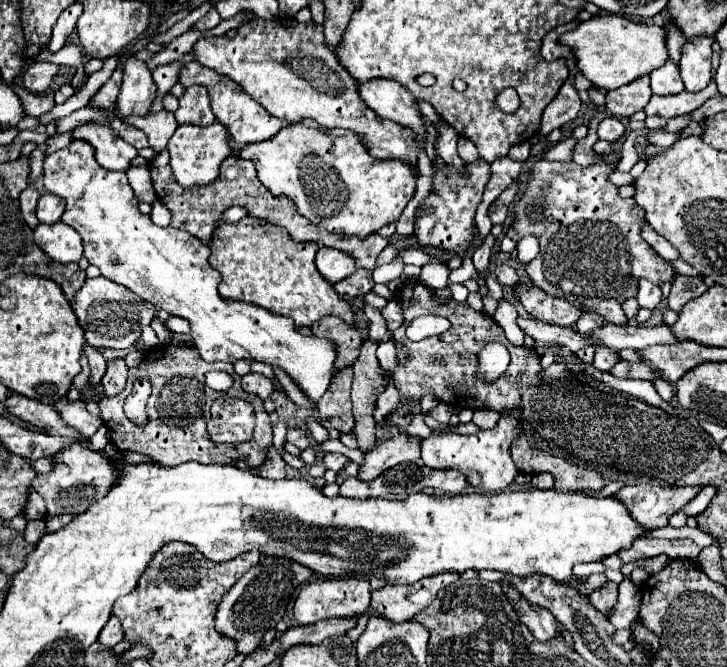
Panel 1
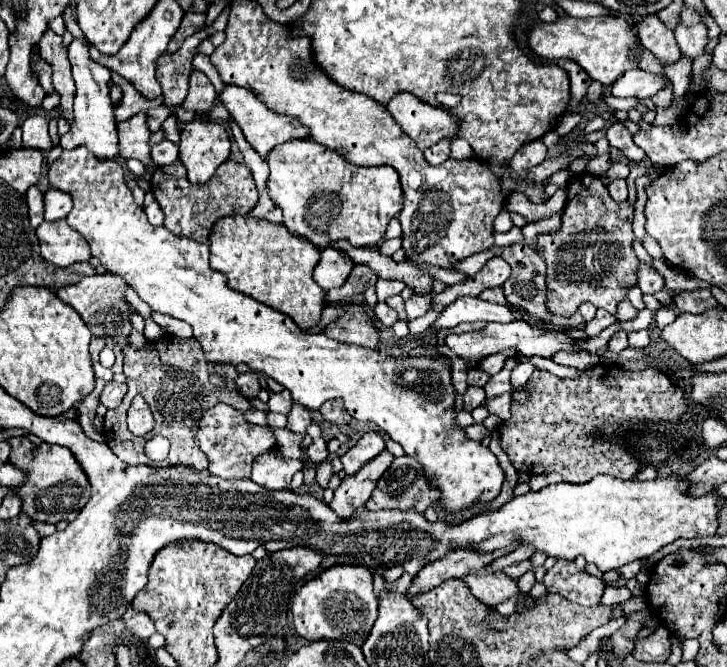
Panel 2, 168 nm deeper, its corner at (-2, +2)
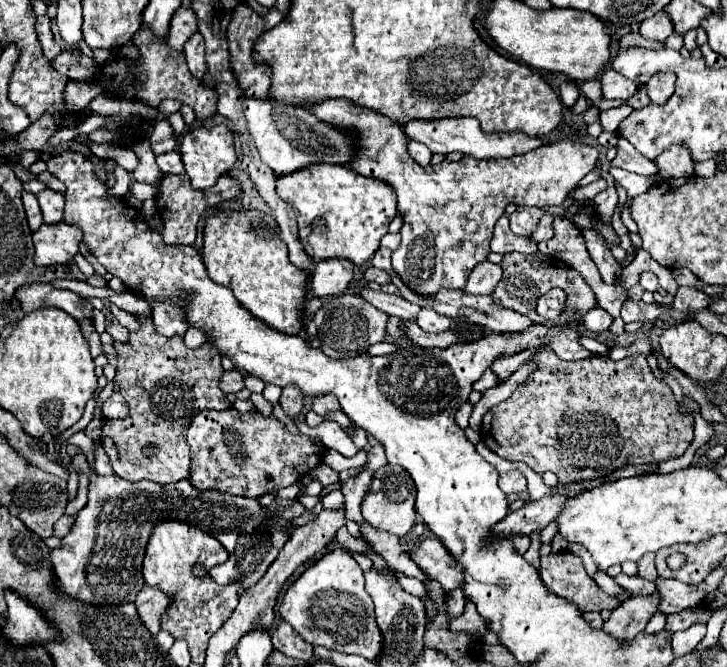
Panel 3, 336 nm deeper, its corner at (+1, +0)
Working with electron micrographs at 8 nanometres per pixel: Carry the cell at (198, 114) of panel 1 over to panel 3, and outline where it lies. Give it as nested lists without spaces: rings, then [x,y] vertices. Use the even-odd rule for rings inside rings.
[[[198,32],[188,38],[188,44],[184,46],[184,54],[192,76],[202,80],[206,74],[206,58],[204,58],[204,38]]]

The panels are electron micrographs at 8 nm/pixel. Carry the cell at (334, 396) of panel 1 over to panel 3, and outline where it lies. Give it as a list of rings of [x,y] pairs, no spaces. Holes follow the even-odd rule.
[[[320,396],[320,398],[314,400],[314,406],[312,406],[312,410],[316,414],[320,414],[320,416],[324,416],[324,414],[328,414],[332,410],[338,410],[338,408],[340,408],[340,404],[338,404],[336,396]]]

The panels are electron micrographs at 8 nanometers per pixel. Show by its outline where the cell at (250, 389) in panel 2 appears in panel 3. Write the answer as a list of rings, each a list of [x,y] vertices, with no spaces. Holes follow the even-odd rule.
[[[234,368],[234,370],[224,370],[224,376],[220,378],[220,390],[230,394],[238,392],[244,388],[244,376]]]

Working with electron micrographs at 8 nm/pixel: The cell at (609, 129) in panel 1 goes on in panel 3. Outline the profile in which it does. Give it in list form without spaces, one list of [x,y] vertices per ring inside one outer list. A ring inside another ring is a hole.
[[[618,138],[616,150],[618,150],[618,154],[612,160],[612,166],[628,170],[628,172],[634,172],[634,174],[640,174],[640,176],[654,176],[654,174],[658,174],[656,162],[648,160],[642,154],[638,154],[638,150],[626,138]]]

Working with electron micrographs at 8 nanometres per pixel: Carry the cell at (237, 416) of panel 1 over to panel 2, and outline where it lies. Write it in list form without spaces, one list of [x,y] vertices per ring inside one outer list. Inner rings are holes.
[[[217,404],[211,410],[207,410],[201,418],[199,432],[197,432],[197,442],[199,448],[207,454],[209,458],[209,472],[221,478],[249,478],[251,476],[251,462],[275,448],[275,438],[269,428],[261,428],[257,424],[249,424],[243,416],[243,412],[227,406],[227,404]]]

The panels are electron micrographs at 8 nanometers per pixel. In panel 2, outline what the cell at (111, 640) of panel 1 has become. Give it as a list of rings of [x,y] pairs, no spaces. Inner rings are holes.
[[[129,608],[121,618],[123,618],[127,630],[143,642],[155,632],[155,626],[153,626],[151,618],[147,618],[147,614],[143,614],[143,612],[137,612],[137,610]]]

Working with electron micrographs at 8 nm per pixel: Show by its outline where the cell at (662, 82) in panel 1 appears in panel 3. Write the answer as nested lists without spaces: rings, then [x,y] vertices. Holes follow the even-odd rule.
[[[606,68],[606,70],[598,76],[598,80],[600,80],[600,84],[602,84],[602,96],[608,98],[608,100],[616,100],[616,98],[626,100],[626,98],[630,98],[630,96],[638,90],[638,84],[636,84],[636,82],[624,78],[622,74],[618,74],[618,72],[612,70],[612,68]]]

